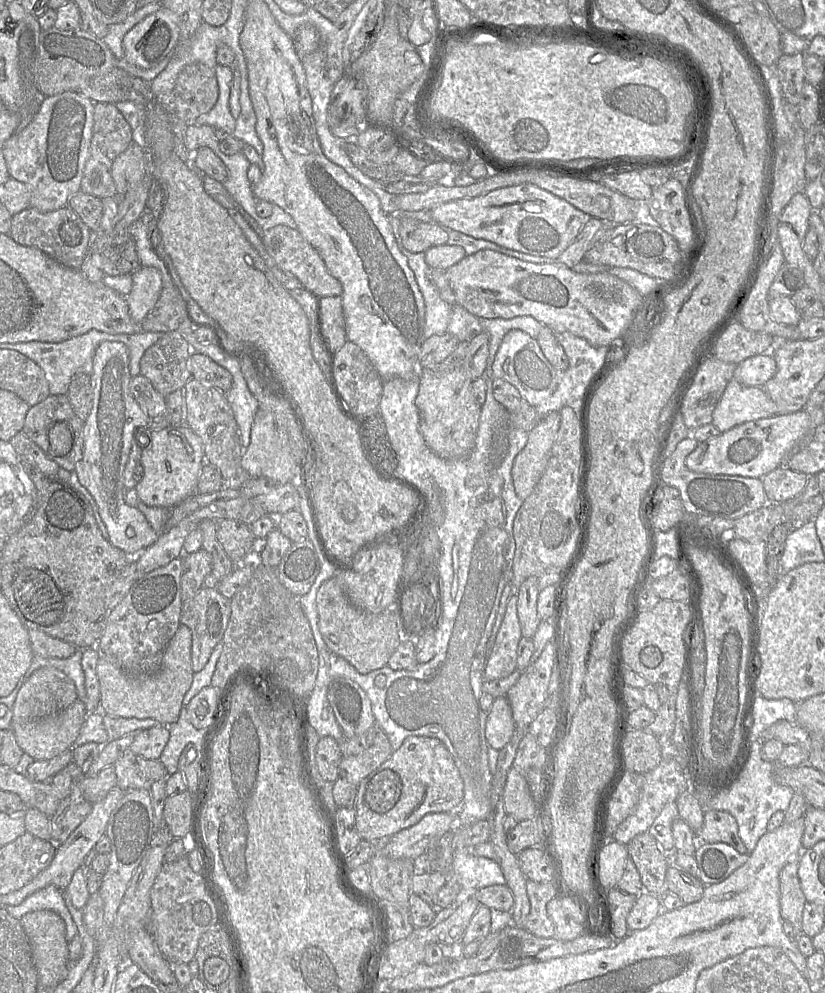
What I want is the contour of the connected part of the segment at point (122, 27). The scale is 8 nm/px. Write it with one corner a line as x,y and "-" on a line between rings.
161,3
147,4
144,7
137,8
137,10
123,22
109,26
108,32
102,41
112,51
119,62
124,59
124,36
138,23
142,22
149,15
157,12
161,7
163,7

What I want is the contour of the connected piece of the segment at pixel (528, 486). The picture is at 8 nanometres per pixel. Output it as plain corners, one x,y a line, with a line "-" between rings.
559,411
543,416
528,432
526,445
514,460
512,467
514,488
523,501
531,495
547,467
560,422

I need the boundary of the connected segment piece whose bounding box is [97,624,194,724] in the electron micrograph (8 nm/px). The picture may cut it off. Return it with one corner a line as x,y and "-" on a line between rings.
180,624
163,653
159,669
146,674
128,674
113,659
101,656
97,664
101,712
111,717
150,718
161,724
177,722
183,698
193,681
191,644
190,629

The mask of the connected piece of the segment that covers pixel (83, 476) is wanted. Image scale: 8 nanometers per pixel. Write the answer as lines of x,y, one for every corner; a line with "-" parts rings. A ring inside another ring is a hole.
104,341
97,347
90,377
93,388
93,405
88,418
84,422
83,454
82,459
76,463
75,470
81,484
87,488
96,502
98,513
109,534
109,542
133,558
156,542
159,537
159,534
148,523
143,513
137,507
129,506
124,499
127,490
124,485
124,469
131,453
132,441
137,429
148,427
151,419
130,392
129,351
123,343

